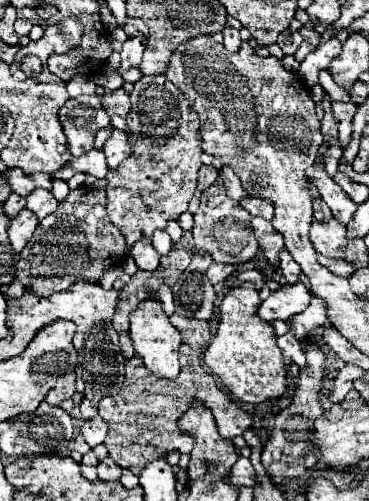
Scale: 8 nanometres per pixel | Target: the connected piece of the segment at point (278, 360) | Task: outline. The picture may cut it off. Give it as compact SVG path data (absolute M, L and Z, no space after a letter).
M253 286L231 288L219 306L217 332L203 354L207 368L219 376L219 380L237 400L247 404L261 404L265 400L281 398L287 390L287 370L277 346L277 336L273 326L257 316L259 304L259 290Z

